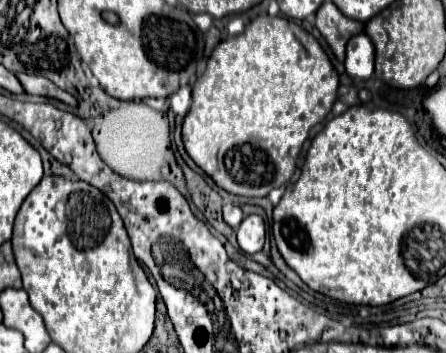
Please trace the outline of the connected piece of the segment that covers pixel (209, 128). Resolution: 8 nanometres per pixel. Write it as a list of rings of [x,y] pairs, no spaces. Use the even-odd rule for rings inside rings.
[[[284,16],[254,18],[242,34],[228,36],[214,48],[206,72],[194,84],[192,108],[182,124],[184,148],[226,192],[256,198],[284,186],[296,170],[296,160],[310,130],[328,116],[336,102],[338,72],[318,41],[305,30],[294,32],[295,28],[294,22],[288,22]]]

